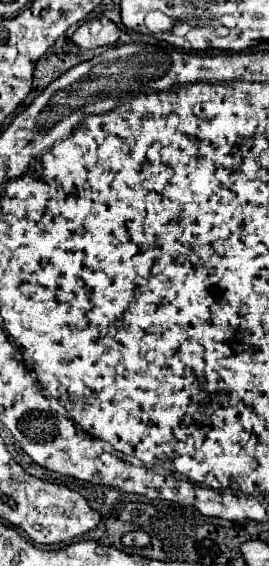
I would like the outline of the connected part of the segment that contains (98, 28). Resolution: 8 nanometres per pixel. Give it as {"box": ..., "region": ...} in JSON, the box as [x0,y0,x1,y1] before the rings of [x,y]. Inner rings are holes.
{"box":[71,16,121,50],"region":[[[95,16],[85,20],[71,36],[71,40],[81,50],[91,50],[99,46],[113,46],[121,36],[121,30],[115,22],[107,20],[105,16]]]}

